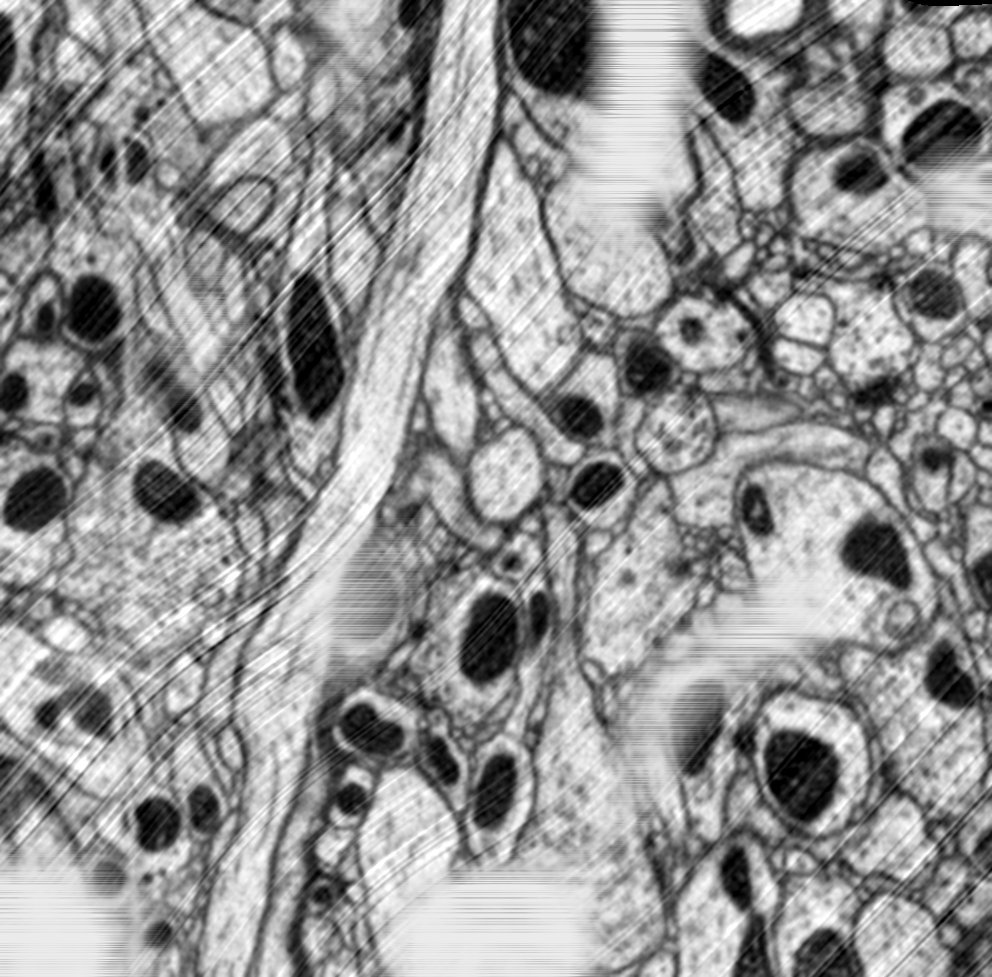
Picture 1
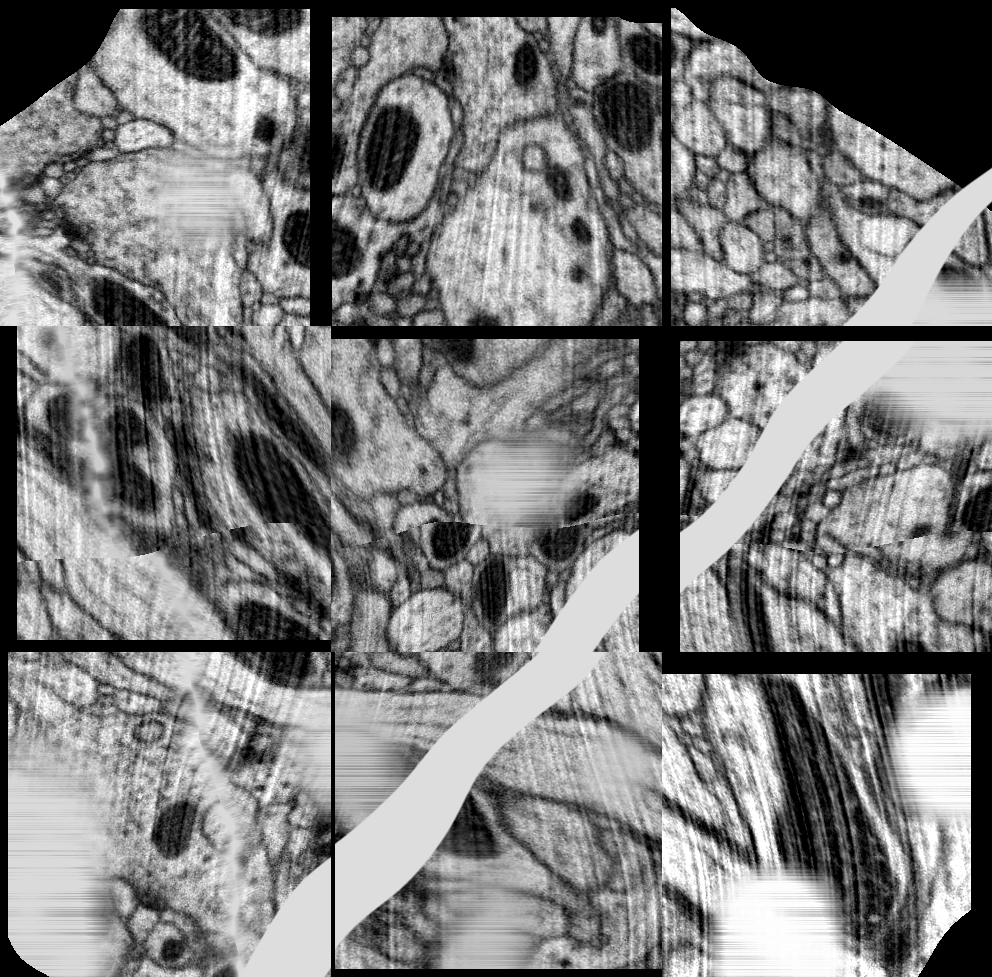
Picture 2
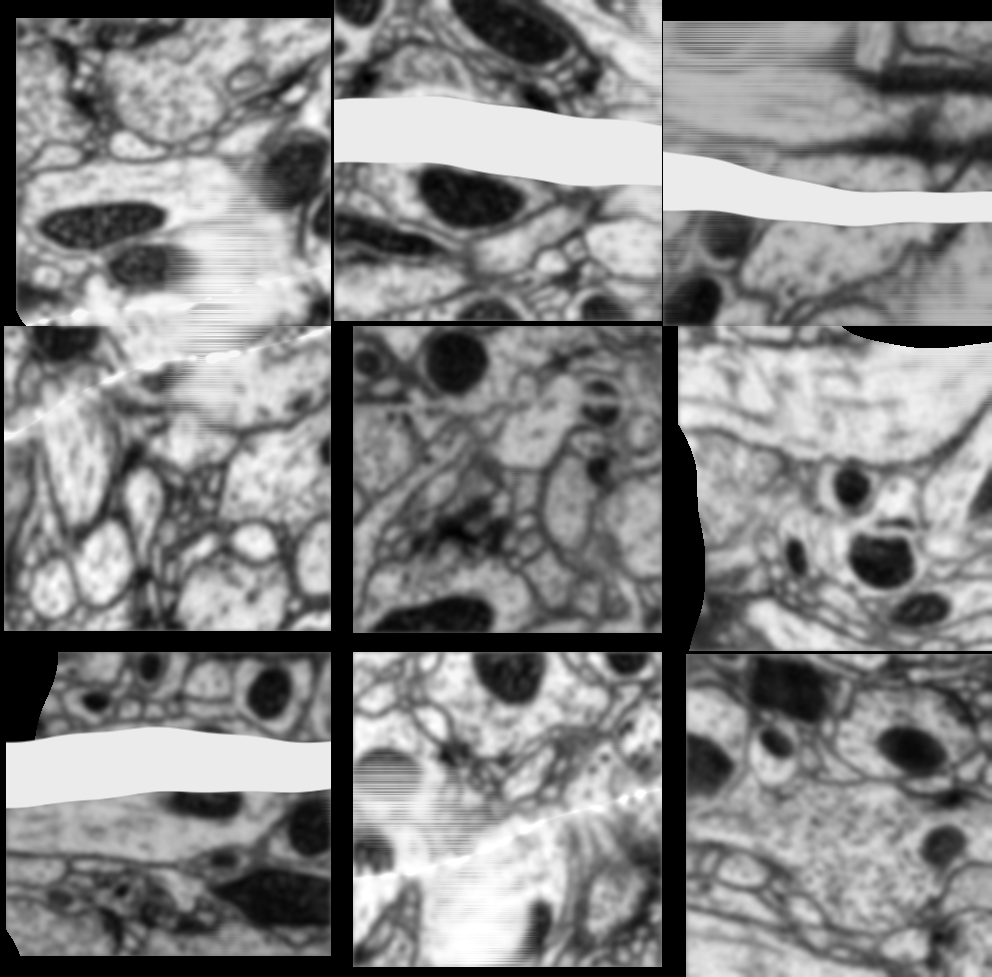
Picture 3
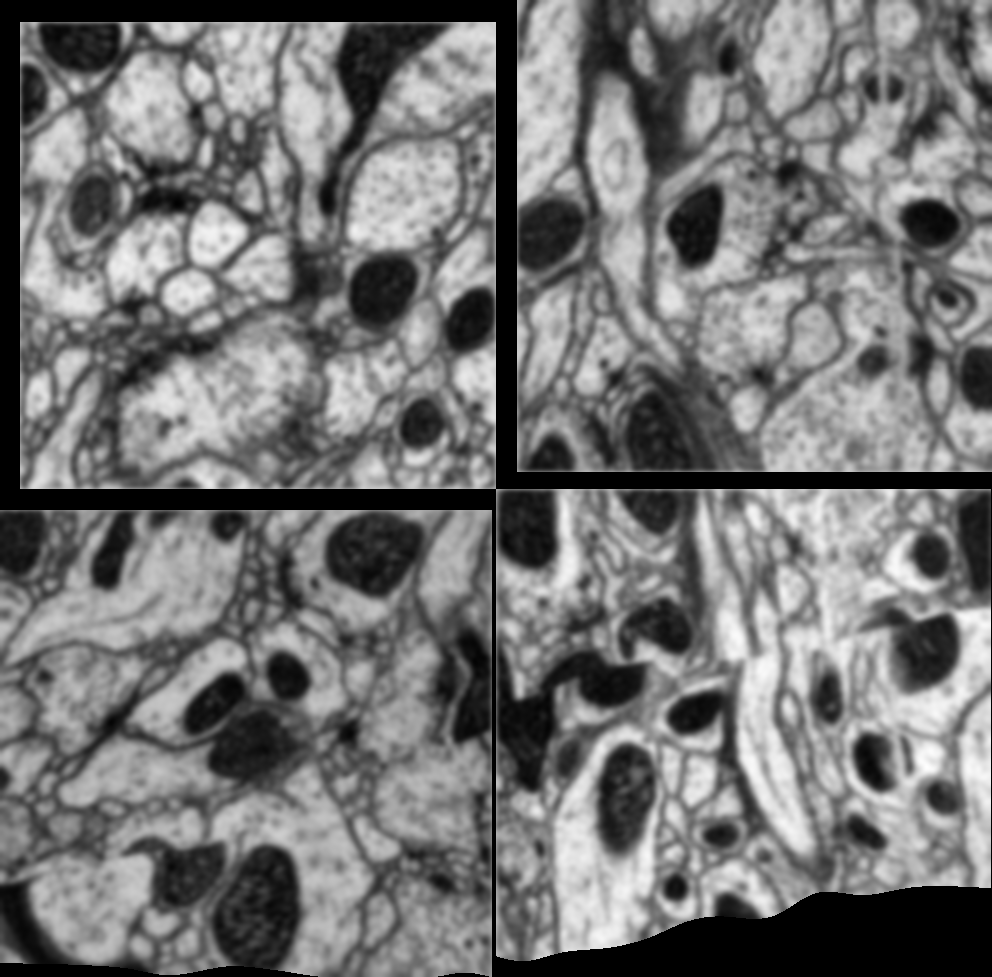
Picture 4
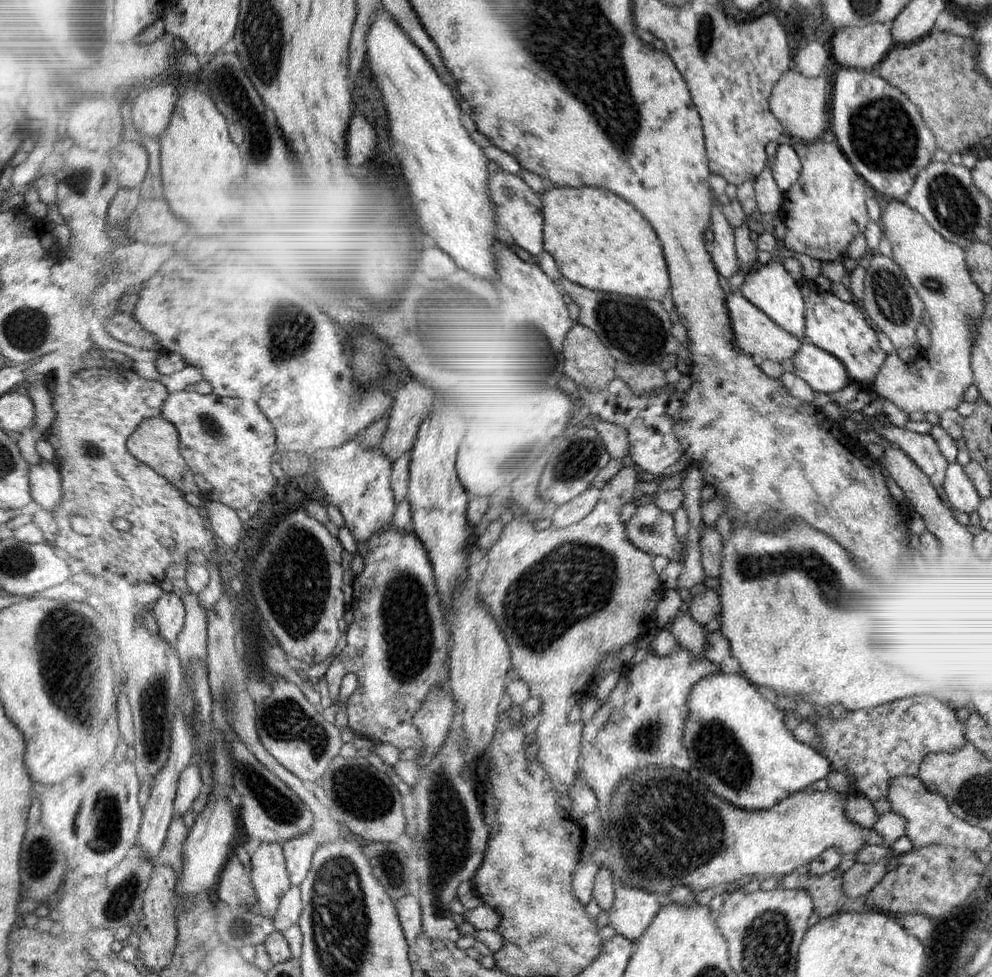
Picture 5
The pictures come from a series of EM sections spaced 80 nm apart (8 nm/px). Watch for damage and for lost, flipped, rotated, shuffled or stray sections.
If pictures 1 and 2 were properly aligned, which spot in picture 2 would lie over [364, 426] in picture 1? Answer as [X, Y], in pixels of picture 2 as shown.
[386, 722]

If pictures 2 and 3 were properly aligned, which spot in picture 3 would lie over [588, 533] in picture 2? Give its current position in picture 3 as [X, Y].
[99, 338]

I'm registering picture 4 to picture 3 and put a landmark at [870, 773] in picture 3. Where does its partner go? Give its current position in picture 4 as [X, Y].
[948, 427]

